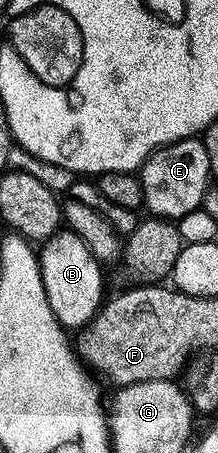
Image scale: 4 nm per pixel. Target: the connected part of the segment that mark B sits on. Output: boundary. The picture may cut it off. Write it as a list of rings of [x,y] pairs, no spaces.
[[[67,228],[61,229],[39,247],[38,261],[44,301],[52,309],[57,322],[68,332],[87,327],[106,298],[101,261],[91,254],[82,239]]]

